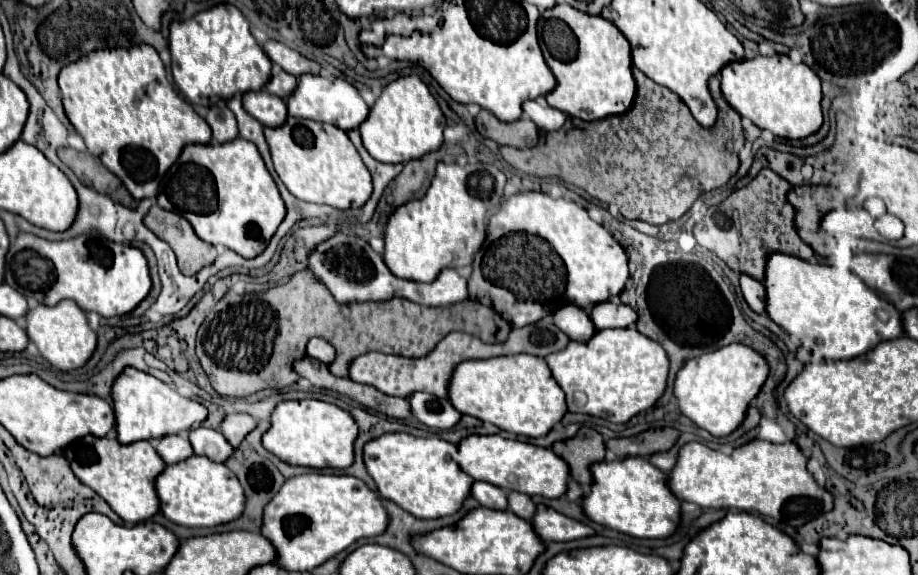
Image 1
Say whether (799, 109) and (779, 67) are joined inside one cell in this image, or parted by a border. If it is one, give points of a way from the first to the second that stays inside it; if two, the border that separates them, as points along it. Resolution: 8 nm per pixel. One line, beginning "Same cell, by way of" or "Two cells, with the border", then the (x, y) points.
Same cell, by way of (779, 97)

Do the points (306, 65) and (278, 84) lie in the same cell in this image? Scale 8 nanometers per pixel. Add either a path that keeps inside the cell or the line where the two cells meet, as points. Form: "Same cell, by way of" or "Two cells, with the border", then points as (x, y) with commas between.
Two cells, with the border (272, 64), (276, 64), (276, 66), (281, 67), (281, 69), (284, 69), (287, 73), (290, 73), (291, 75), (294, 75), (296, 78), (298, 78)

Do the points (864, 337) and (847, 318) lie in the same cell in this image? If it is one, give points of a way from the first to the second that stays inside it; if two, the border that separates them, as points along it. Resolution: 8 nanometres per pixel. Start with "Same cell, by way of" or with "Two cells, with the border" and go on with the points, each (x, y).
Same cell, by way of (858, 327)

